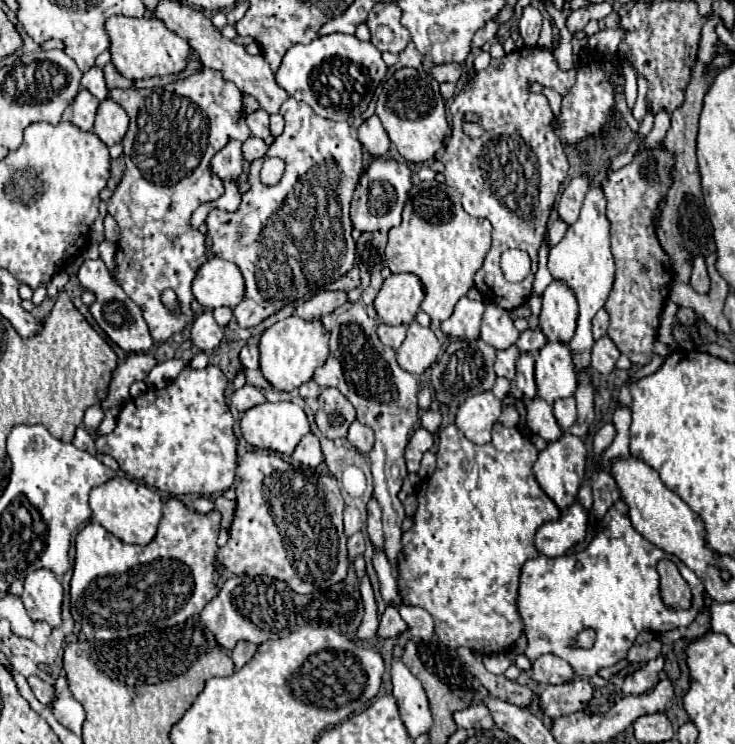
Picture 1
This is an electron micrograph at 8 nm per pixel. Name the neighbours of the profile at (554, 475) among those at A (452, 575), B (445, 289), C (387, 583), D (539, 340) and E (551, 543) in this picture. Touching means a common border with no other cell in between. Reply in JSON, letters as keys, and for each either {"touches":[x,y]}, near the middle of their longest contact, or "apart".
{"A":{"touches":[541,487]},"B":"apart","C":"apart","D":"apart","E":{"touches":[570,506]}}

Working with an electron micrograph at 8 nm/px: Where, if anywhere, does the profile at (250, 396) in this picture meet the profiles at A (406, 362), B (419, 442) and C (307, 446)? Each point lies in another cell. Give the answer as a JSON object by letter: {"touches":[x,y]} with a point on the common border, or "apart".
{"A":"apart","B":"apart","C":"apart"}

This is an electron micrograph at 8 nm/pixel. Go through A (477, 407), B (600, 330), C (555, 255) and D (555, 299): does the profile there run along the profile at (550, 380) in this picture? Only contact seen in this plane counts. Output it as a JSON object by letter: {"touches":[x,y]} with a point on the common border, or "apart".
{"A":"apart","B":"apart","C":{"touches":[572,358]},"D":{"touches":[557,341]}}

